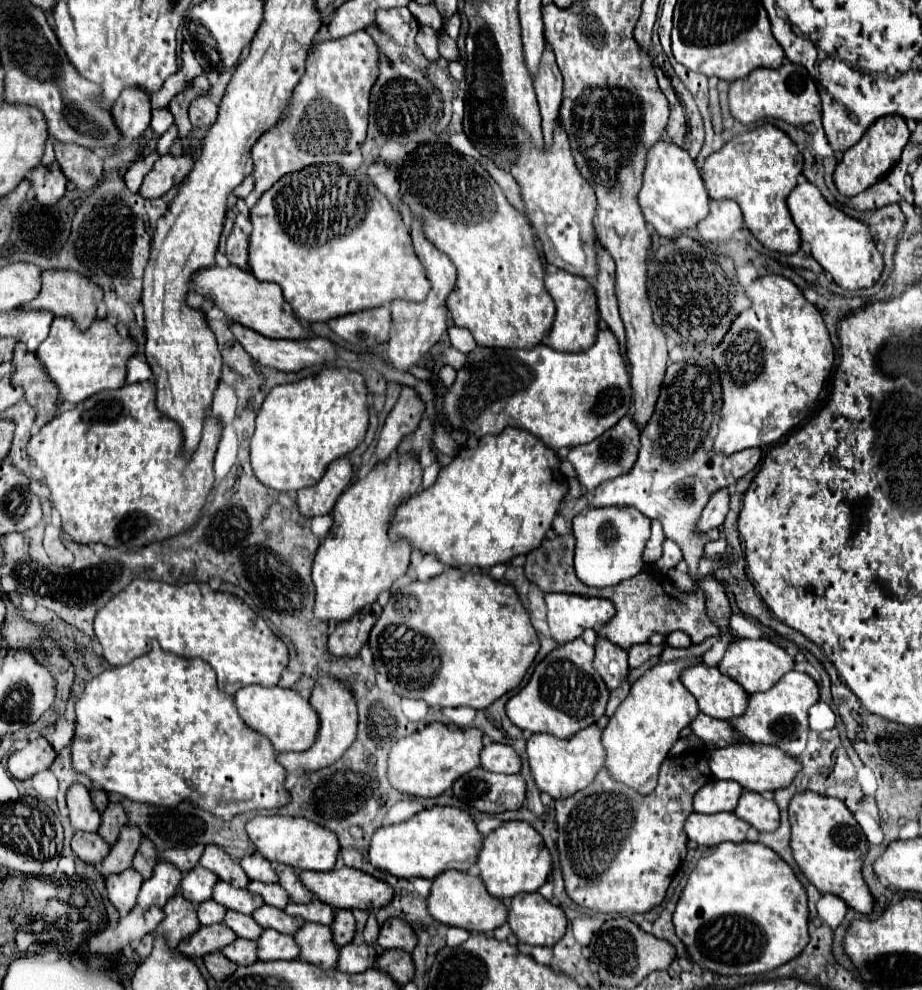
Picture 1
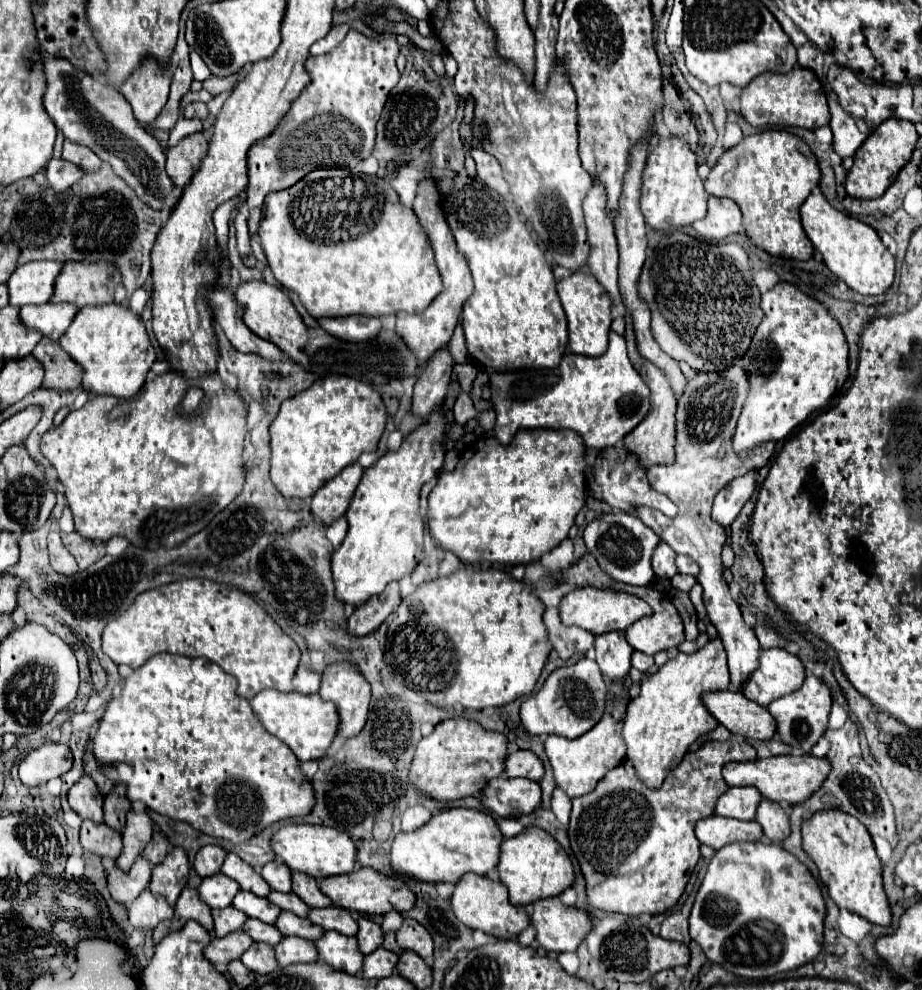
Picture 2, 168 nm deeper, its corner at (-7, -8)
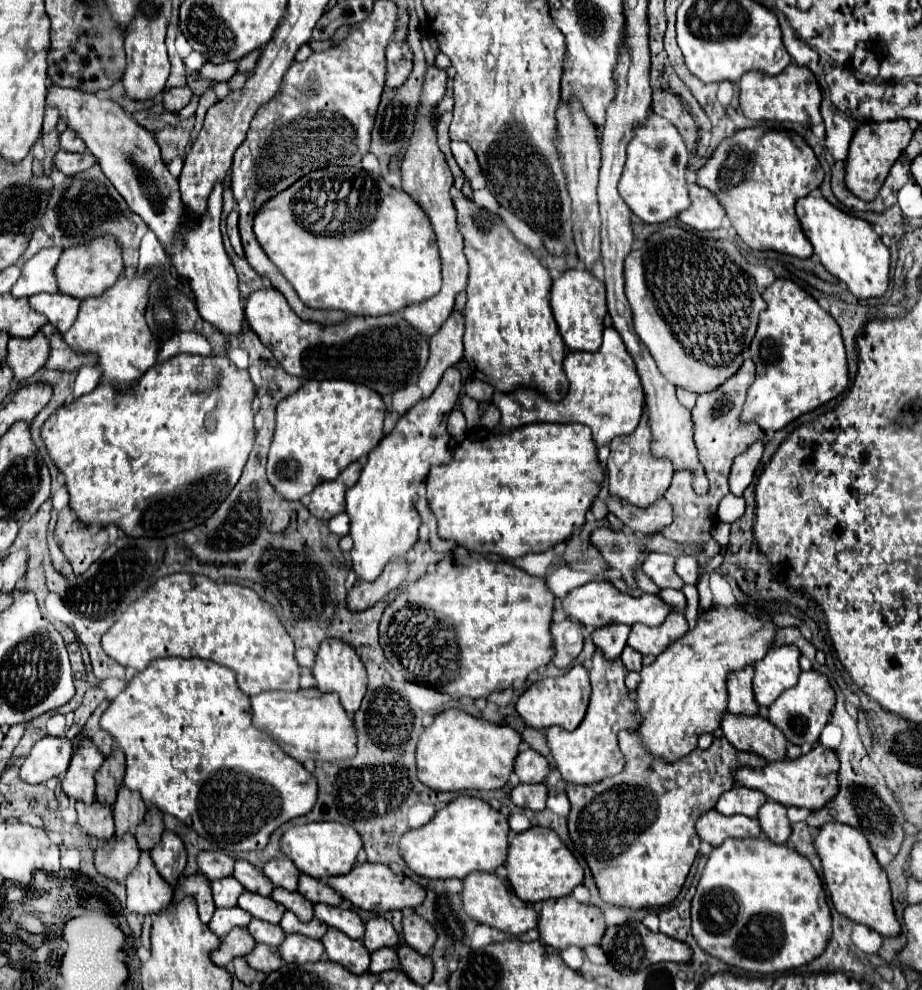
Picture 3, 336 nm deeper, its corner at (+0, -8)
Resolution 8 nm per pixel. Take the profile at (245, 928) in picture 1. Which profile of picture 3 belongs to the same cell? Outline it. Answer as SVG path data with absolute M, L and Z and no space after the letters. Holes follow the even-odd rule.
M252 919L252 923L248 925L248 931L256 939L256 943L266 943L266 945L274 945L274 947L278 947L286 937L282 933L280 925L272 925L262 919Z

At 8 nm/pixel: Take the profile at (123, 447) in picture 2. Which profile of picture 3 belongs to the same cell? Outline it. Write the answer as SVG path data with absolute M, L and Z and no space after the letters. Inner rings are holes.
M178 353L168 361L156 363L136 383L124 385L124 389L116 389L116 385L108 385L108 381L102 381L92 393L86 393L70 401L68 405L62 405L60 409L56 409L56 413L52 413L46 419L46 423L42 425L42 439L46 443L50 457L54 459L54 463L66 477L66 487L70 493L70 507L82 523L90 527L106 527L114 523L128 537L168 537L172 533L186 531L204 523L218 509L218 505L228 497L228 493L234 489L234 485L238 483L242 475L242 469L254 445L256 429L254 429L252 399L256 397L256 389L254 389L254 383L250 381L248 371L238 369L226 355L212 353L210 357Z

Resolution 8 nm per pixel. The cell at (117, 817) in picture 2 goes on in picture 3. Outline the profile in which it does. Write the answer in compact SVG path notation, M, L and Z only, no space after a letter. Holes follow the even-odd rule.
M114 749L96 775L96 799L112 805L116 801L116 791L122 785L122 779L124 779L124 753L120 749Z

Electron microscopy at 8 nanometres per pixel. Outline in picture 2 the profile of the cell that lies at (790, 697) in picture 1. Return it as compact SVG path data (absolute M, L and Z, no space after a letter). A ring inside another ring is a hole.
M807 675L799 691L793 691L789 695L783 695L781 699L771 701L767 709L777 721L777 737L783 743L791 747L799 747L803 753L807 753L827 729L827 715L831 711L831 691L819 677Z

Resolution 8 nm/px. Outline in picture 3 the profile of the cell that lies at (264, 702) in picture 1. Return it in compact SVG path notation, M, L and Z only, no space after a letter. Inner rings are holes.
M316 687L312 689L298 689L294 693L290 691L266 691L252 697L252 709L254 709L254 725L258 729L264 729L270 733L270 737L296 761L304 763L306 759L314 761L338 761L348 759L356 755L356 729L354 721L344 713L344 707L340 705L336 693L320 693Z

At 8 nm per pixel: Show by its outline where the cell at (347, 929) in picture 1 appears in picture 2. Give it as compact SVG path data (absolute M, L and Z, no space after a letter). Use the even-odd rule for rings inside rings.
M361 917L357 923L359 923L359 931L357 931L359 951L363 955L367 955L367 953L375 951L383 943L383 929L377 923L373 923L373 921L365 919L365 917Z

